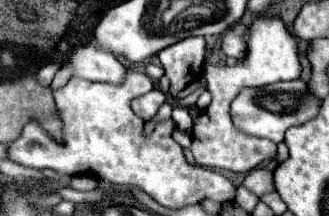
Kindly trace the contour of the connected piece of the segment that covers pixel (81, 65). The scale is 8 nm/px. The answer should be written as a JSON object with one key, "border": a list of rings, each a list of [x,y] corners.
{"border":[[[94,41],[84,47],[74,49],[70,63],[74,65],[74,77],[84,77],[90,81],[122,85],[126,79],[126,65],[118,61],[112,53],[100,51]]]}

